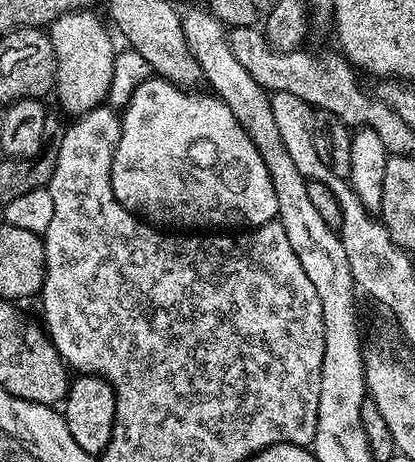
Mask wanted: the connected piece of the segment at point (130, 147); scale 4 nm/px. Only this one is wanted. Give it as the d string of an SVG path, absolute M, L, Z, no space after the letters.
M156 76L149 77L135 90L123 107L121 135L111 164L111 188L115 192L115 200L119 200L123 208L127 208L132 214L150 224L156 224L161 228L180 228L185 232L213 232L218 228L252 228L274 221L277 218L279 199L275 196L275 184L271 182L271 172L267 170L267 164L259 154L259 148L255 148L251 136L241 127L239 120L235 120L231 108L227 108L222 98L209 92L199 95L193 93L195 92L186 92L182 87L171 84L166 78Z

